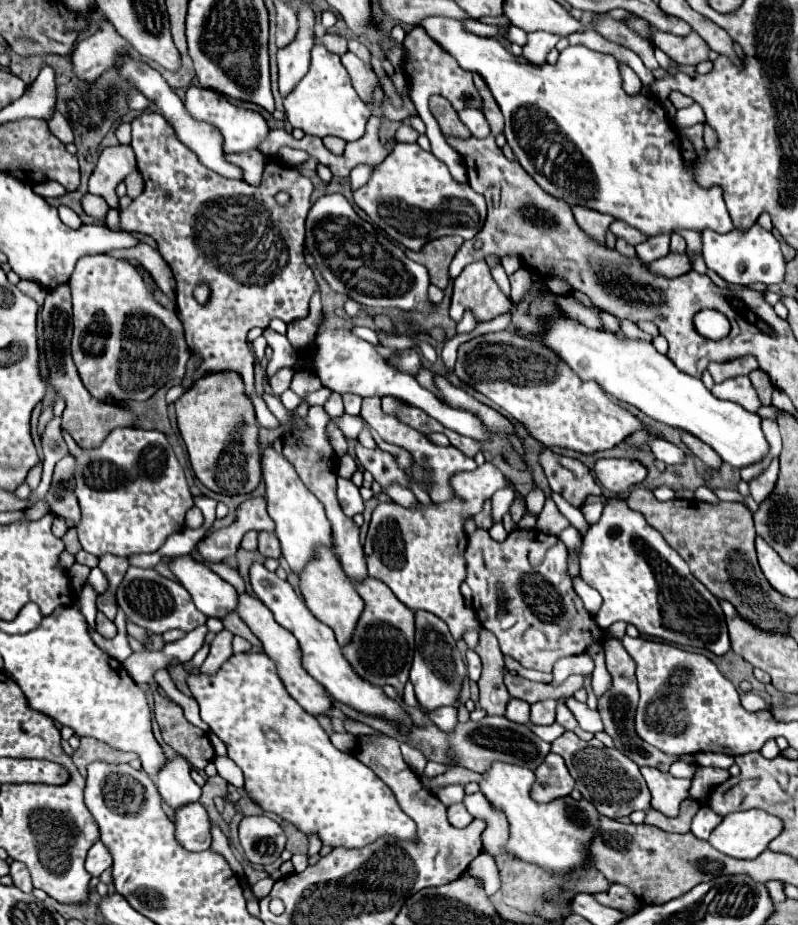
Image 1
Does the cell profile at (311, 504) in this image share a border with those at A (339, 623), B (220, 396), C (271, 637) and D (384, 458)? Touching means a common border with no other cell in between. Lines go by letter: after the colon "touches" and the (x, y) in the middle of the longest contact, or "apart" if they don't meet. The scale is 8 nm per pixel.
A: touches (313, 555)
B: touches (260, 464)
C: apart
D: apart

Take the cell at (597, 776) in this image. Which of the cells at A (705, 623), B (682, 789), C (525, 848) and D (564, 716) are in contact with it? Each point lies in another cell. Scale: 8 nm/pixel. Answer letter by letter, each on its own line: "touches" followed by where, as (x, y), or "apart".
A: apart
B: touches (646, 786)
C: touches (593, 805)
D: touches (578, 735)

